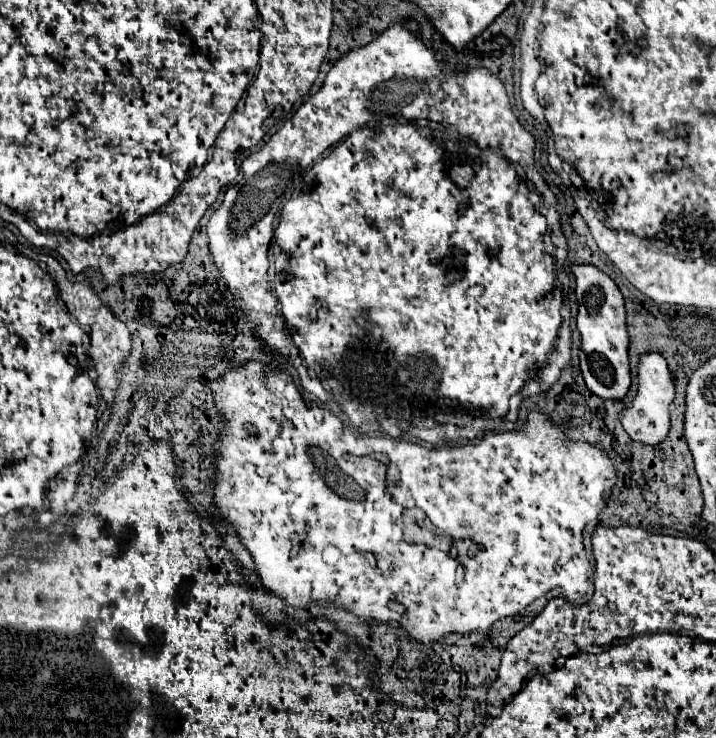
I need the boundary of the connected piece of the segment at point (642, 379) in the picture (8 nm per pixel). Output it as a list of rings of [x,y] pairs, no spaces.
[[[644,353],[640,355],[638,361],[638,393],[632,403],[626,403],[626,407],[620,411],[618,419],[624,427],[624,431],[640,443],[646,445],[660,445],[670,429],[670,403],[674,401],[676,391],[674,391],[674,379],[672,373],[668,371],[666,359],[660,353]]]

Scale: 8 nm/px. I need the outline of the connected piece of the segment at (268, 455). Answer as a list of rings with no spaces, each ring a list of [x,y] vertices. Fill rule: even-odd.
[[[250,359],[240,367],[226,369],[222,377],[210,381],[214,405],[224,423],[224,429],[218,435],[220,441],[214,443],[216,471],[214,471],[212,503],[218,509],[220,517],[226,519],[236,529],[240,541],[250,551],[260,583],[268,593],[278,595],[288,605],[300,609],[304,609],[306,603],[332,603],[336,607],[354,613],[362,623],[396,621],[410,635],[412,641],[422,645],[432,645],[446,635],[484,633],[498,619],[518,615],[522,609],[526,609],[544,593],[548,596],[548,591],[552,589],[558,589],[560,591],[558,597],[574,603],[573,606],[590,601],[594,593],[595,560],[590,550],[590,540],[584,539],[582,543],[582,529],[586,521],[598,519],[598,515],[604,511],[606,499],[616,483],[612,459],[604,449],[586,441],[578,441],[578,443],[572,441],[562,433],[562,429],[548,415],[540,411],[528,413],[528,423],[526,429],[522,431],[504,431],[498,435],[486,435],[478,445],[464,445],[464,447],[426,449],[410,441],[356,437],[348,427],[342,427],[342,421],[330,409],[324,409],[320,405],[308,407],[300,397],[292,381],[292,375],[288,375],[278,367],[270,367],[270,369],[274,369],[274,377],[270,377],[270,381],[262,381],[262,361]],[[438,533],[442,533],[446,545],[444,541],[432,545],[434,539],[436,541],[440,539]],[[390,601],[400,603],[404,609],[388,609]]]

